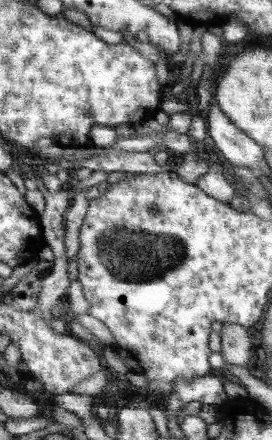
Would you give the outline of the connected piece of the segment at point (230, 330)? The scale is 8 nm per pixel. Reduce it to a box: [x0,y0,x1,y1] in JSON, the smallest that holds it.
[221,324,254,367]

